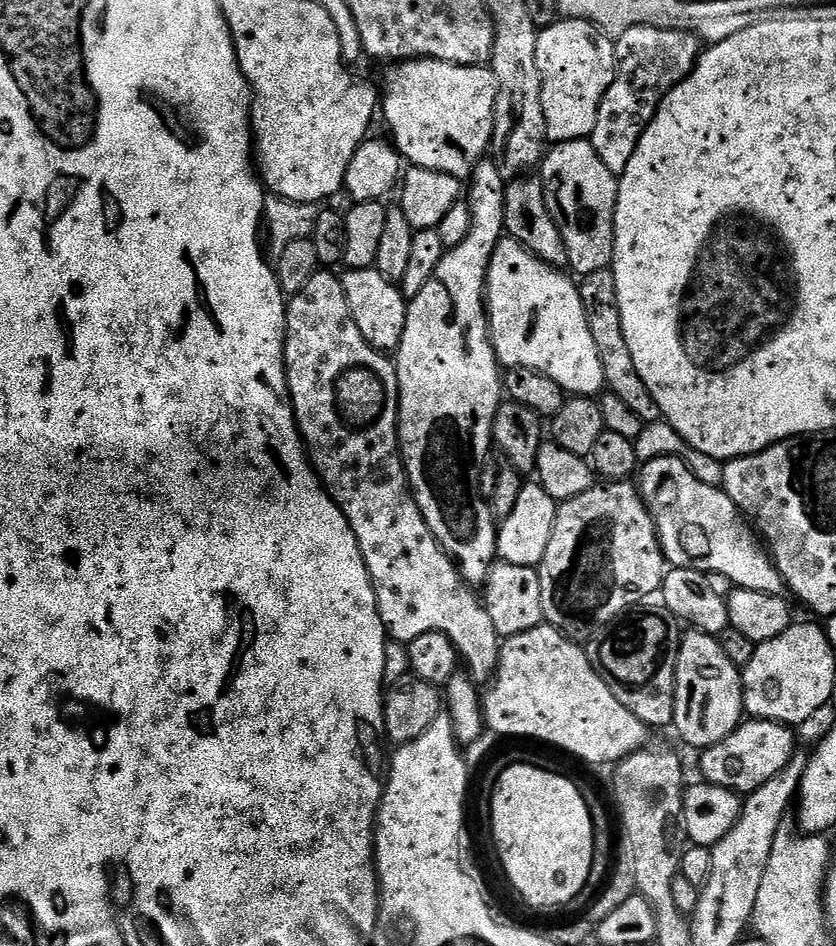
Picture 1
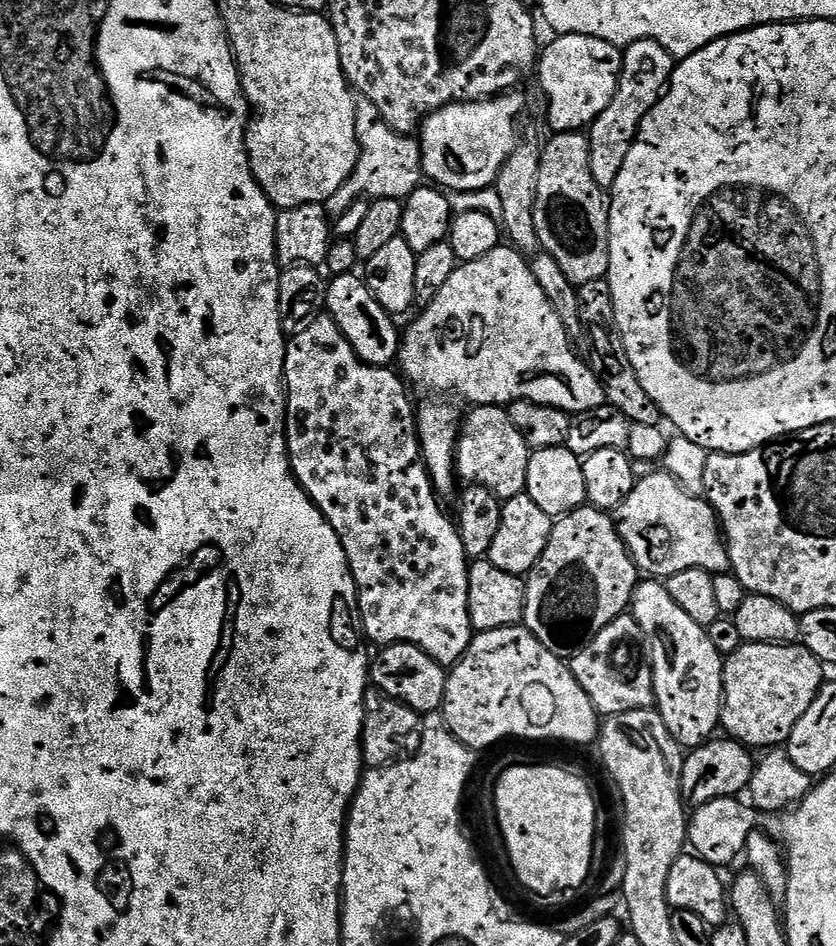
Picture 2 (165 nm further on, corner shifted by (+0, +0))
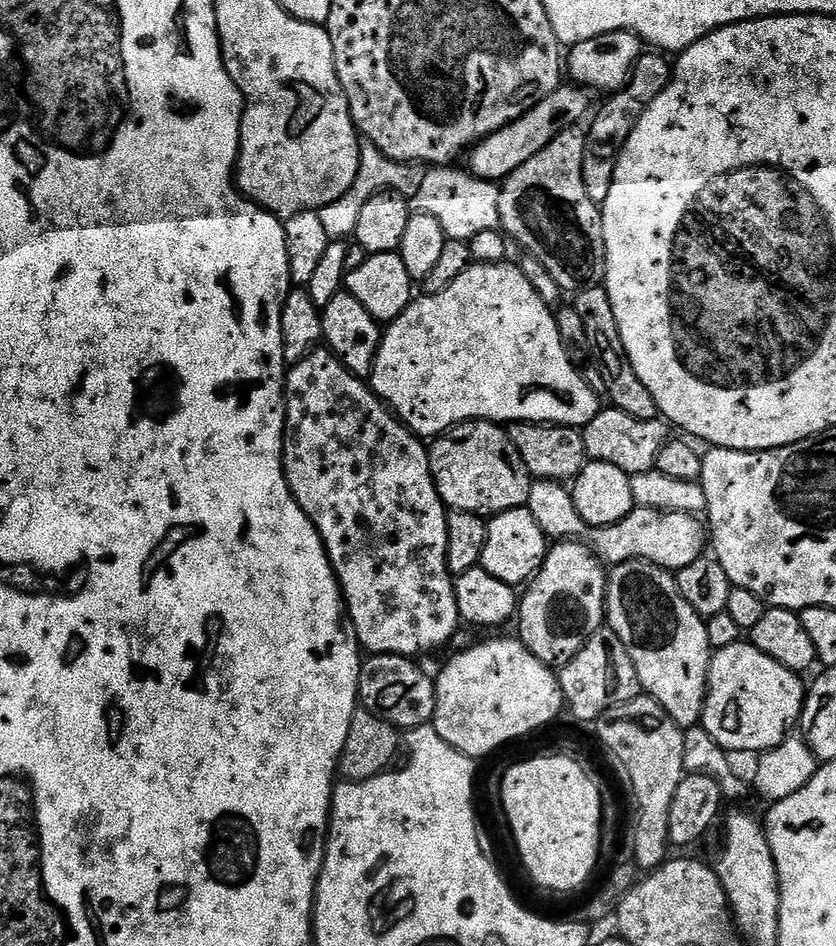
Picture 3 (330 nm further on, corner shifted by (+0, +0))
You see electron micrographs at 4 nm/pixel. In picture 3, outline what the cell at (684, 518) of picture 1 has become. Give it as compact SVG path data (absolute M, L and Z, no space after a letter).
M536 480L526 506L549 538L584 538L588 534L588 547L608 566L627 560L649 560L659 568L679 570L690 566L690 562L706 552L705 525L684 512L688 510L660 511L636 506L629 516L611 528L589 528L574 506L571 491L558 480Z

